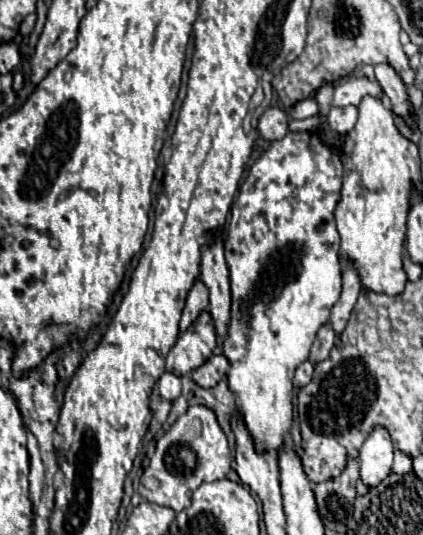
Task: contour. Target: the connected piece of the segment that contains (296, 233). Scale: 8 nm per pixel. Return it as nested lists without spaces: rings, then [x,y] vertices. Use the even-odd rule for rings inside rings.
[[[287,133],[283,139],[273,141],[271,147],[253,163],[253,167],[249,169],[249,175],[245,177],[243,185],[239,187],[237,199],[231,205],[231,223],[229,223],[229,231],[227,231],[227,241],[225,241],[225,257],[227,257],[227,265],[231,271],[231,321],[229,321],[229,331],[223,339],[223,355],[229,361],[229,371],[227,371],[227,385],[229,391],[233,393],[235,401],[239,403],[239,409],[243,413],[245,419],[245,427],[253,439],[253,445],[259,451],[281,451],[281,447],[287,441],[291,423],[293,423],[293,405],[291,405],[291,397],[293,397],[293,375],[295,369],[307,361],[309,357],[309,349],[311,343],[319,331],[321,325],[325,325],[329,321],[331,315],[331,307],[337,303],[339,293],[341,293],[341,261],[339,261],[339,243],[341,237],[337,233],[335,227],[335,217],[333,217],[333,209],[335,209],[335,201],[339,201],[339,185],[341,185],[341,175],[343,175],[343,165],[337,153],[333,153],[333,149],[325,147],[321,137],[317,133]]]

